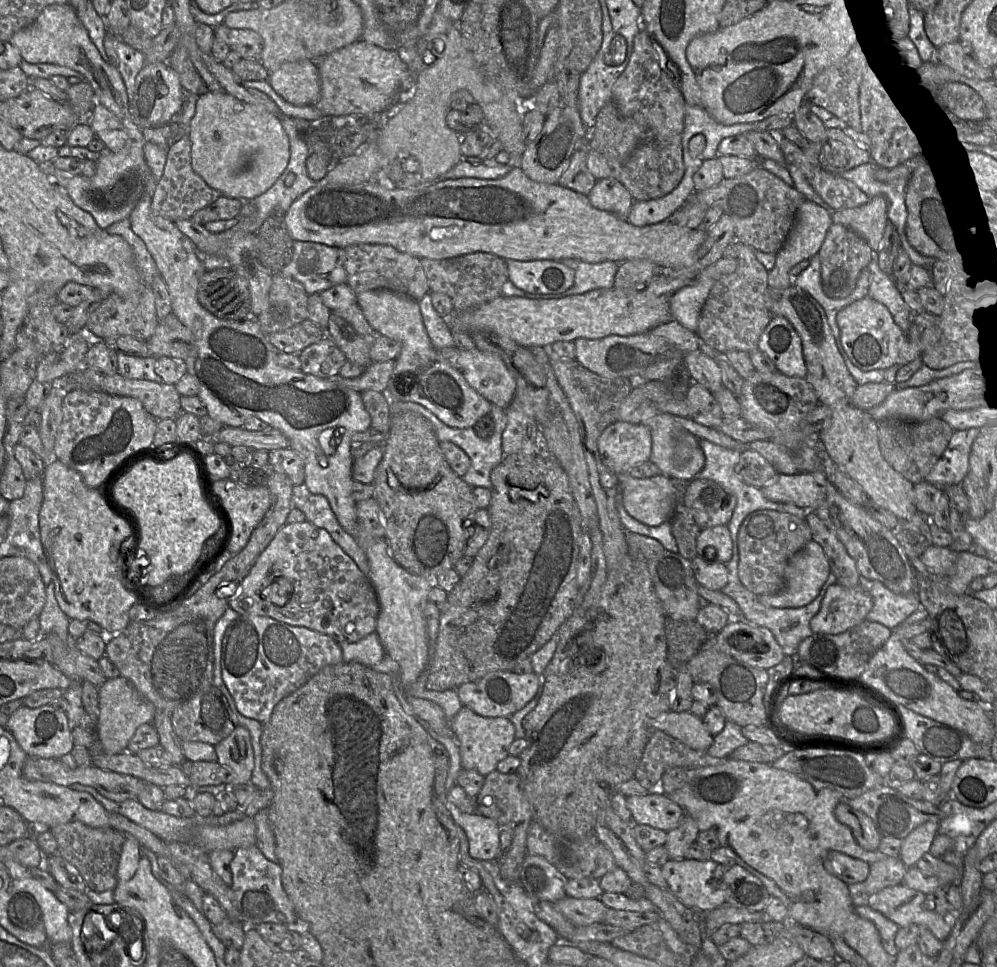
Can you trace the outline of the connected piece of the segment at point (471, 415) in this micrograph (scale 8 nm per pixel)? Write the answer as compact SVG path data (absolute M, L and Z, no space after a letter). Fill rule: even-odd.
M376 289L359 293L357 295L357 302L365 318L377 334L389 337L401 344L401 352L395 359L395 366L385 393L390 400L418 403L430 410L443 423L454 428L473 427L482 416L491 413L492 403L473 389L467 383L463 374L451 366L432 344L424 326L417 300L399 295L387 289ZM401 376L412 377L413 381L409 390L401 390L404 389L403 380L400 380Z

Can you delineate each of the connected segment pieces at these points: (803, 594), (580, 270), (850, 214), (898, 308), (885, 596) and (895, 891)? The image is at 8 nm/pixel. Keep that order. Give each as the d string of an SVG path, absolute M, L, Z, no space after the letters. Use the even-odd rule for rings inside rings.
M814 540L794 554L785 568L785 587L776 594L758 596L758 600L776 608L799 608L811 603L831 574L827 556Z
M577 259L552 260L559 262L575 273L573 285L557 296L567 297L584 294L596 289L610 289L614 287L615 275L618 270L618 263L613 261L603 261L600 263L587 263Z
M882 196L870 197L866 204L859 207L833 211L831 219L833 224L856 232L876 252L881 247L888 223L887 200Z
M875 256L867 269L871 275L867 297L883 304L890 311L895 323L908 334L912 310L903 299L893 274L883 272Z
M861 576L859 587L873 598L873 607L866 620L878 622L892 630L900 626L921 605L916 592L898 595L877 580Z
M903 884L879 891L870 901L870 907L895 922L900 928L916 924L926 926L933 935L944 942L952 931L951 920L923 907L926 894Z

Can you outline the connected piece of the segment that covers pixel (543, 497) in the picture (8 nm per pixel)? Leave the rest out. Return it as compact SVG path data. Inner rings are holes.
M515 453L505 455L503 461L496 466L490 475L491 478L491 501L487 508L490 516L491 528L486 543L481 547L469 571L461 577L456 586L448 593L447 600L441 612L436 650L431 660L426 688L433 691L444 691L455 689L465 683L476 681L494 671L512 671L522 660L530 656L556 635L564 622L573 614L576 606L583 601L583 590L577 583L577 571L579 565L579 554L582 546L584 522L579 512L575 499L572 495L567 474L550 454L523 454ZM516 487L533 492L535 501L520 496L520 499L513 500L510 496L510 488Z

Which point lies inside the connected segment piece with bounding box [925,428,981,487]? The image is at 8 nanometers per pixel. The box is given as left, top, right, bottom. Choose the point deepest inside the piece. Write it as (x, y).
(953, 466)

